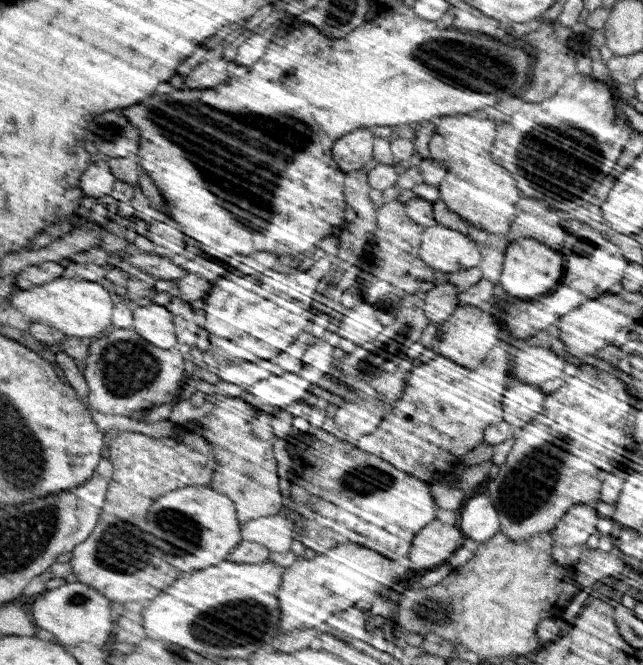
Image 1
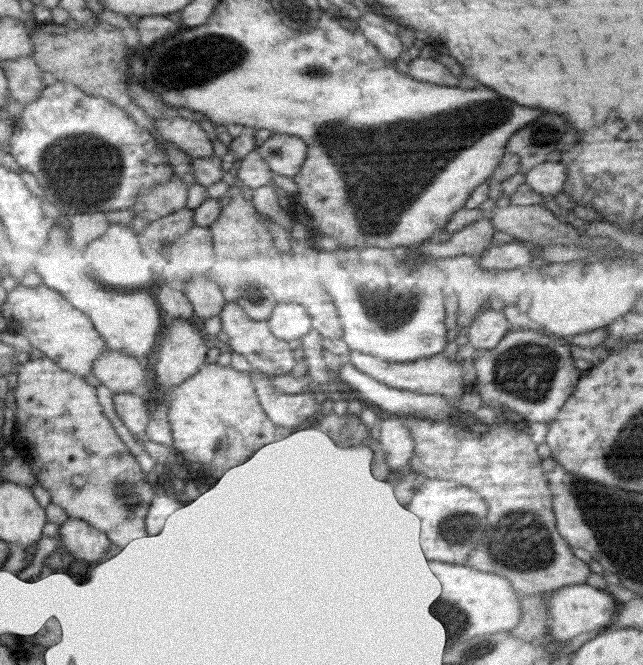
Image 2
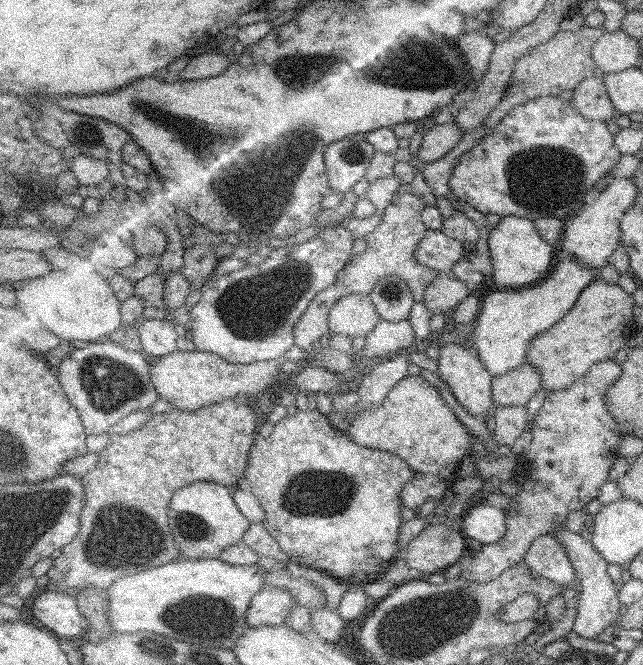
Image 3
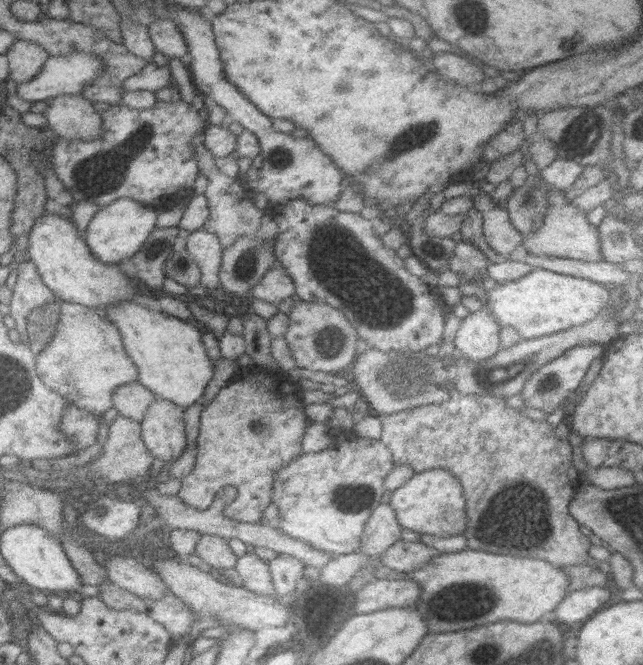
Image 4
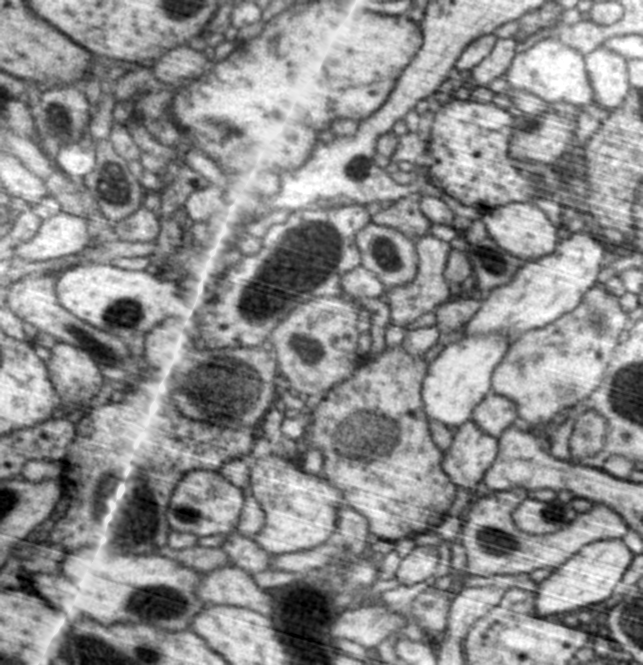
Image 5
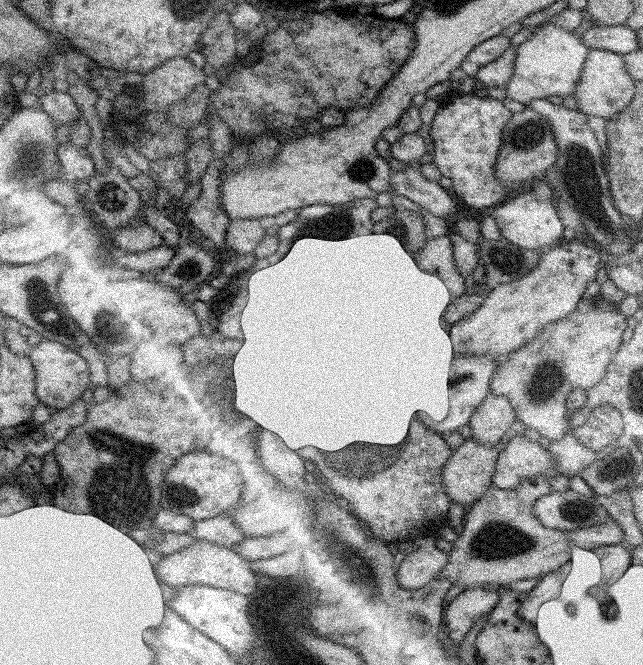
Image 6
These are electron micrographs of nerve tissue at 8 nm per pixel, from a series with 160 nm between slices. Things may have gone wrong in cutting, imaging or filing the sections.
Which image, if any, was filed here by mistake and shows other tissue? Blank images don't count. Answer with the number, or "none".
none

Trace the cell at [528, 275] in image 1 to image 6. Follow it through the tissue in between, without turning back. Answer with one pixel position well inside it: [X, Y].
[531, 223]

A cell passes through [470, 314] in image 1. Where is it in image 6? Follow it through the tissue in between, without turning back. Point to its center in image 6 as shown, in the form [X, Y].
[470, 472]

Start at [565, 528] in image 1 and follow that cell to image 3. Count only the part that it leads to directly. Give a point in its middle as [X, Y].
[548, 559]

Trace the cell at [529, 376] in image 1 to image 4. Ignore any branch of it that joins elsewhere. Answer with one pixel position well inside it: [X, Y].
[130, 401]

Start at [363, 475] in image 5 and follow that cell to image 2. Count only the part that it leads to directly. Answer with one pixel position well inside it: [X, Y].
[215, 422]

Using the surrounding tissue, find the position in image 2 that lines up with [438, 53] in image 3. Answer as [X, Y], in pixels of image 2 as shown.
[193, 49]

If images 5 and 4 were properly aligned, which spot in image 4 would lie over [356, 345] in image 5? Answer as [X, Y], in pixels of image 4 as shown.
[283, 339]

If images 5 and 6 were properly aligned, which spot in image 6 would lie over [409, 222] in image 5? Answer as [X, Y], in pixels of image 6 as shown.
[417, 221]

